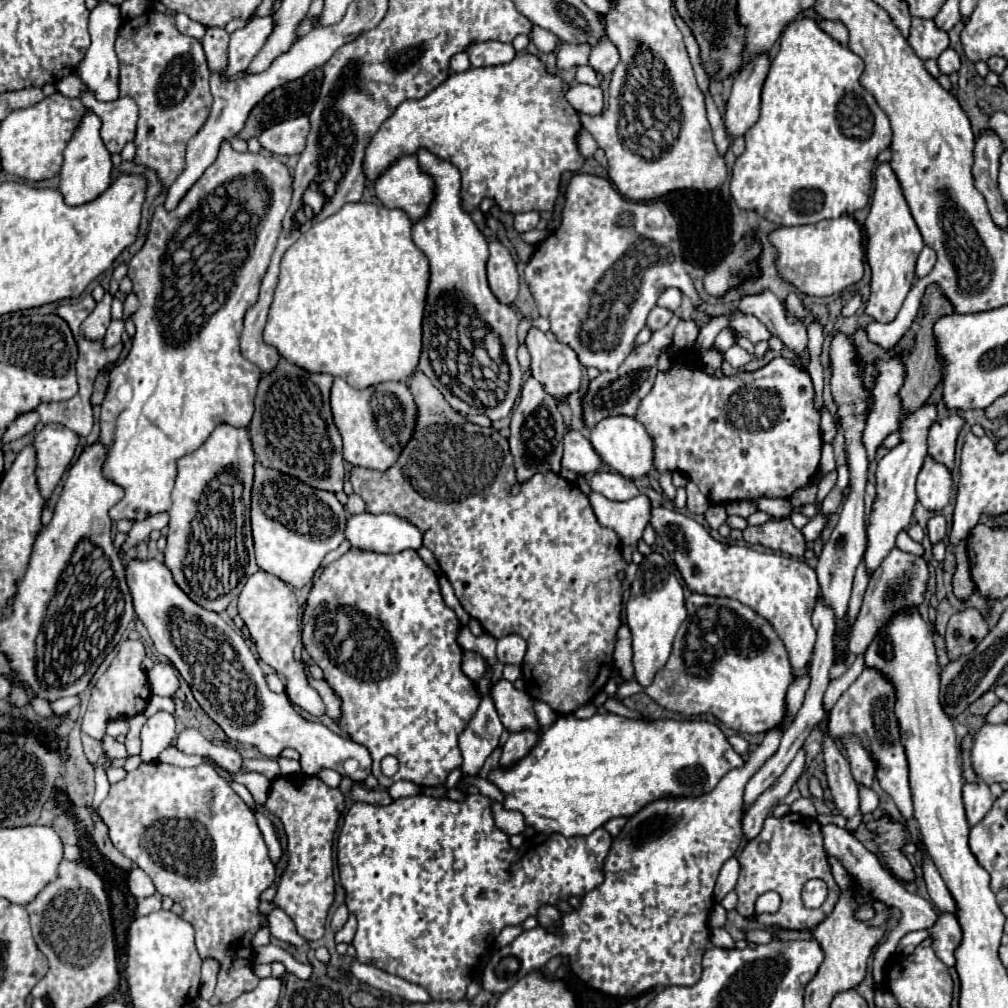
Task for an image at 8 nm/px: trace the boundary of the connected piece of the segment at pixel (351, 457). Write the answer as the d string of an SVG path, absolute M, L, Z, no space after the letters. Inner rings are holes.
M336 378L332 386L332 416L344 440L344 460L352 466L364 466L370 470L388 470L398 460L398 454L406 448L414 434L414 422L418 418L418 406L410 394L408 384L382 382L366 390L352 388L346 380Z

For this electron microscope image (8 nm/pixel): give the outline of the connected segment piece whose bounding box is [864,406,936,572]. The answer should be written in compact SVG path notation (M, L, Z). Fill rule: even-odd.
M922 406L914 414L908 414L900 424L902 444L892 448L880 462L876 470L876 502L872 516L868 520L868 550L866 550L866 566L868 572L874 572L878 564L886 558L886 554L894 548L896 536L900 530L906 530L912 520L912 510L916 504L916 478L918 470L922 470L922 462L926 458L926 432L936 418L934 406Z

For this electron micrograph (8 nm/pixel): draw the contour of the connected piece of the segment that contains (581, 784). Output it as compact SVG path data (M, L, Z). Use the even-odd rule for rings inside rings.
M566 714L566 716L560 716L550 728L544 730L544 734L540 736L538 744L532 748L532 752L520 760L518 764L514 764L512 768L496 768L488 780L492 780L506 796L506 802L504 802L504 808L506 810L518 810L524 814L526 818L526 824L534 826L536 832L560 832L564 836L588 836L592 834L598 826L604 826L610 818L618 818L618 816L634 816L638 810L642 810L646 804L654 802L654 800L660 800L660 798L698 798L702 794L708 794L710 790L714 790L714 786L720 782L720 778L732 770L732 768L742 768L746 764L746 760L734 752L734 748L730 746L728 738L724 736L724 732L714 724L714 722L708 722L708 720L670 720L670 718L658 718L658 720L650 720L650 718L640 718L640 720L634 720L634 718L624 718L624 716L618 716L618 714L594 714L592 718L588 720L580 720L576 718L574 714Z

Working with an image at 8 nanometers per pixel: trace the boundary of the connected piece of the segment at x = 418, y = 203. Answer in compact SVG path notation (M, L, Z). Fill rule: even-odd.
M402 156L374 184L378 200L386 208L404 210L414 222L426 214L430 198L434 198L434 182L418 170L418 158Z

